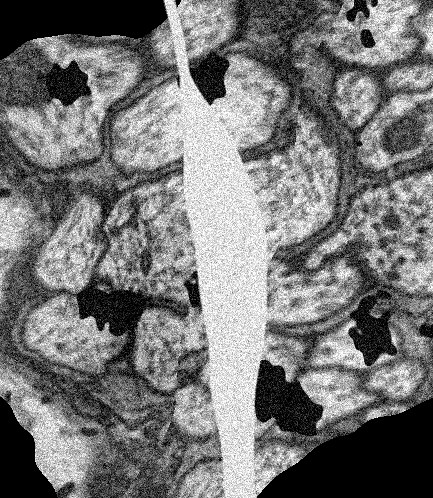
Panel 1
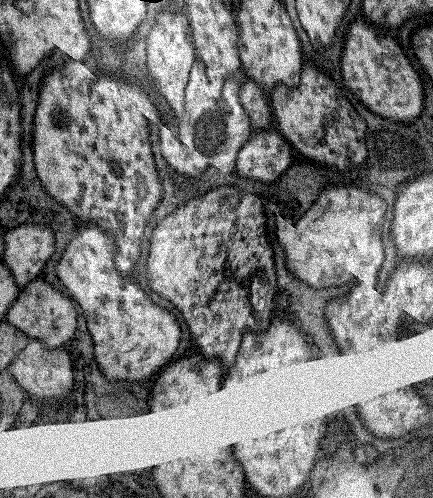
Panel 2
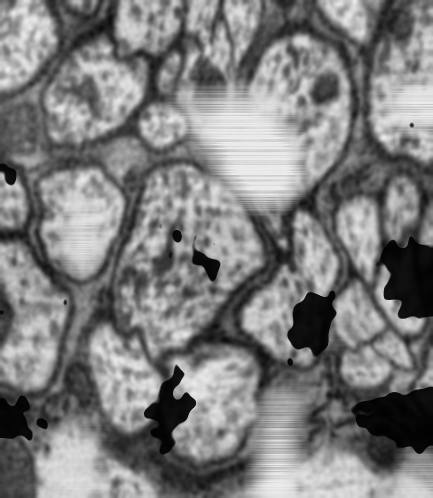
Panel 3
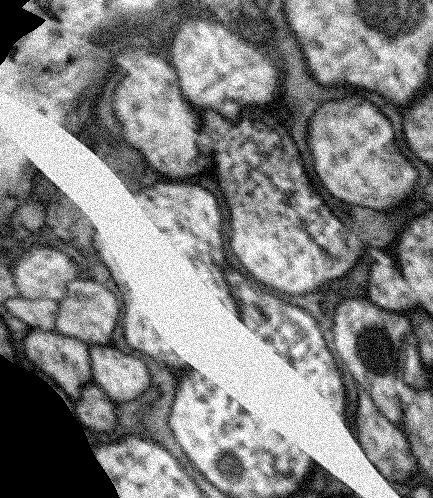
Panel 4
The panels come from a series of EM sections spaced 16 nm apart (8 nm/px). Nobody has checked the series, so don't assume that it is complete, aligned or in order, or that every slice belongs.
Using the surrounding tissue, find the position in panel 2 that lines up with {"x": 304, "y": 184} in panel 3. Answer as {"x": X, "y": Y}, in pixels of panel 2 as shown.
{"x": 81, "y": 207}

